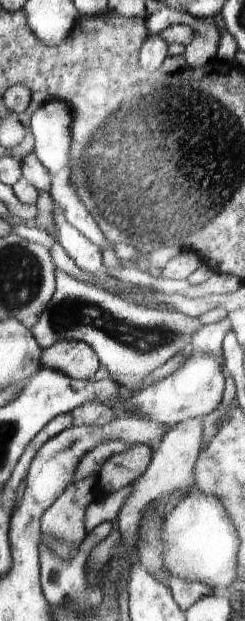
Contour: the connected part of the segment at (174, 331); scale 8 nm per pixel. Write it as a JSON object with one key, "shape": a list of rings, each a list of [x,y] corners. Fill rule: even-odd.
{"shape":[[[57,272],[55,278],[54,295],[40,314],[38,322],[30,329],[34,339],[43,350],[62,340],[82,341],[89,344],[90,348],[98,355],[100,364],[104,364],[112,379],[122,386],[129,385],[131,387],[137,380],[145,379],[148,374],[168,362],[177,353],[185,352],[190,344],[192,334],[198,330],[199,326],[203,325],[196,317],[136,304],[116,293],[103,289],[99,285],[80,282],[64,272]]]}

